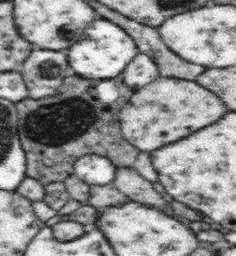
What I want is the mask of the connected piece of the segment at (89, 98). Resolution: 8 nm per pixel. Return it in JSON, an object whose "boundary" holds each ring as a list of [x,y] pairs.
{"boundary":[[[122,78],[99,80],[83,98],[59,96],[45,99],[23,98],[16,102],[18,110],[18,135],[26,152],[26,176],[37,179],[43,185],[64,182],[74,172],[74,162],[79,156],[95,153],[106,156],[117,167],[134,168],[140,151],[121,137],[120,108],[131,98],[132,88]]]}

